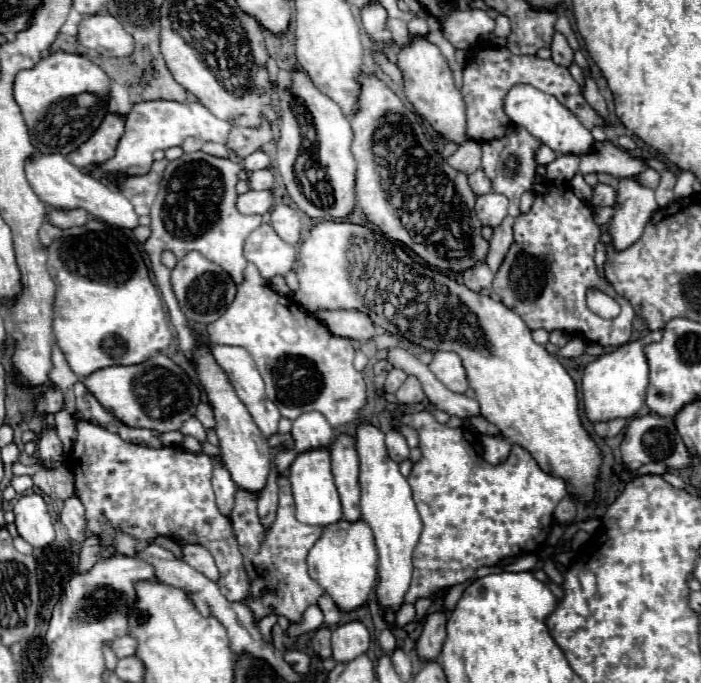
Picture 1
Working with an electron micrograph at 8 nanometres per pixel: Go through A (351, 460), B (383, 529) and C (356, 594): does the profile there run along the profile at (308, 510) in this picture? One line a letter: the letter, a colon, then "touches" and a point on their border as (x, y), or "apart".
A: touches (334, 483)
B: apart
C: touches (333, 522)

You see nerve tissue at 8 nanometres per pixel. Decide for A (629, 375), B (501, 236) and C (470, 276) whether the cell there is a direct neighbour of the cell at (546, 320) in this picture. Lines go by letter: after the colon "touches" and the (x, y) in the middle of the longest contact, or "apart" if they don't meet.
A: touches (624, 343)
B: touches (509, 246)
C: touches (492, 280)

